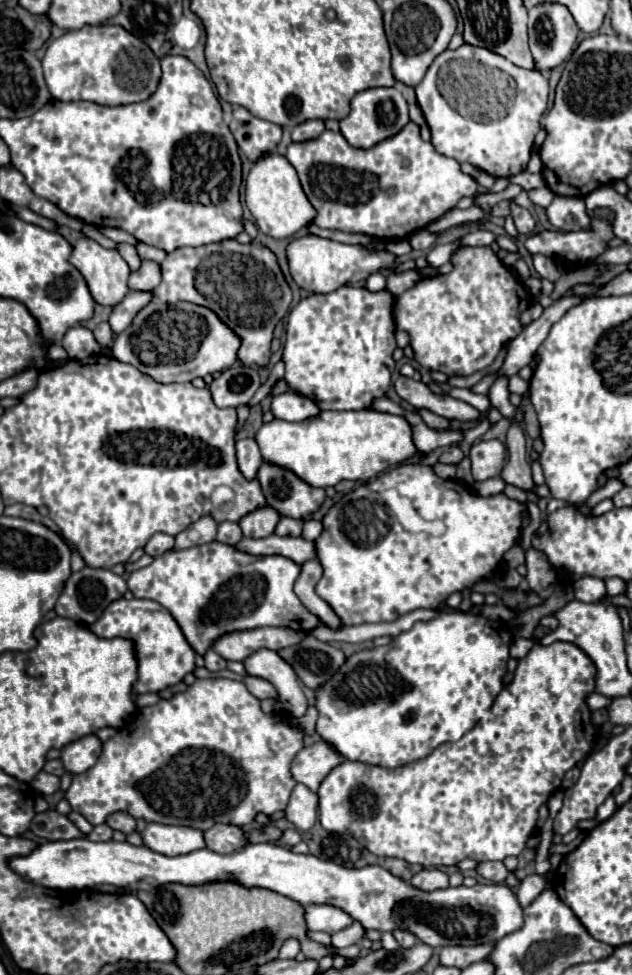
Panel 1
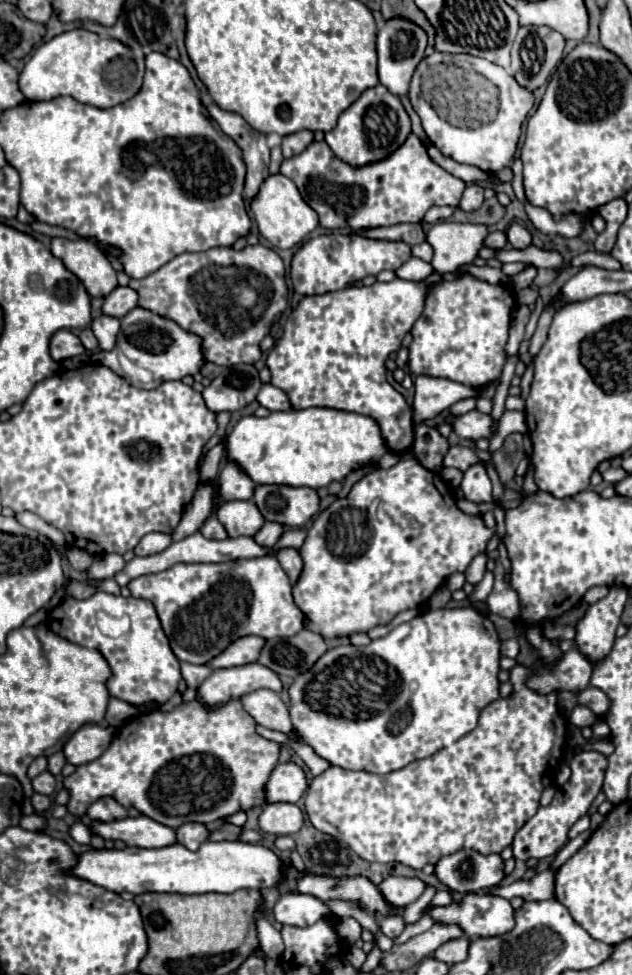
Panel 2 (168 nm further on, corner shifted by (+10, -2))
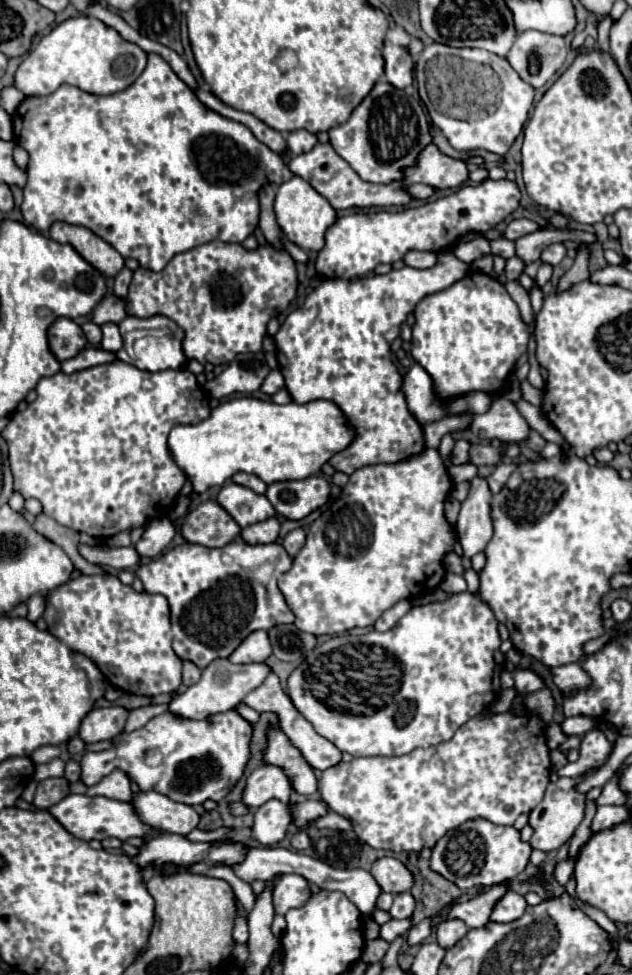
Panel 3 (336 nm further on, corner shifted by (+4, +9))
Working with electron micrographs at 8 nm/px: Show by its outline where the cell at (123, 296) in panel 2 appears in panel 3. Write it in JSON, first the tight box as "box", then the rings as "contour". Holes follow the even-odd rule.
{"box":[94,295,126,325],"contour":[[[108,295],[100,301],[100,305],[94,309],[94,323],[102,325],[102,323],[120,323],[126,317],[126,309],[124,309],[124,297],[116,297],[116,295]]]}

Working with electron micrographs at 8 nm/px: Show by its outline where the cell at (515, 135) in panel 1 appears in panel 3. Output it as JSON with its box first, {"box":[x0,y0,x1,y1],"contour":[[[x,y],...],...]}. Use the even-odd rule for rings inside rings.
{"box":[418,49,534,155],"contour":[[[456,49],[456,57],[434,61],[434,65],[424,67],[422,75],[418,75],[418,79],[424,81],[420,97],[428,107],[432,123],[446,135],[456,151],[484,149],[504,155],[512,147],[524,127],[524,121],[528,119],[534,89],[516,77],[516,71],[506,59],[482,49]]]}

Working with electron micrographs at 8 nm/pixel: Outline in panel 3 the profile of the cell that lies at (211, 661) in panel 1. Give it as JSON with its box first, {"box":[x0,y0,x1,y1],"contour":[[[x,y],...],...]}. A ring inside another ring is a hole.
{"box":[182,661,202,685],"contour":[[[184,661],[184,671],[182,671],[182,681],[184,685],[194,685],[200,679],[202,669],[198,665],[192,665],[192,661]]]}

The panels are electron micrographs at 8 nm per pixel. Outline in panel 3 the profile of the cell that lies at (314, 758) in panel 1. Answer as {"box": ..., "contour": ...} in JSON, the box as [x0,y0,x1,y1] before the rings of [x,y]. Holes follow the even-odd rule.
{"box":[242,765,292,809],"contour":[[[264,765],[252,771],[252,775],[246,779],[242,801],[248,807],[256,809],[270,799],[280,799],[288,803],[290,795],[292,795],[292,785],[288,781],[288,775],[276,765]]]}

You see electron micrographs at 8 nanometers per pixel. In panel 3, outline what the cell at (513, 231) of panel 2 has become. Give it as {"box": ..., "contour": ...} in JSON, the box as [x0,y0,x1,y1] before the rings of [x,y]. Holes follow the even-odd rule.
{"box":[516,229,594,263],"contour":[[[538,229],[516,239],[516,255],[524,259],[524,263],[534,263],[540,259],[540,251],[558,241],[588,241],[594,243],[594,235],[578,233],[578,231],[556,231],[556,229]]]}

